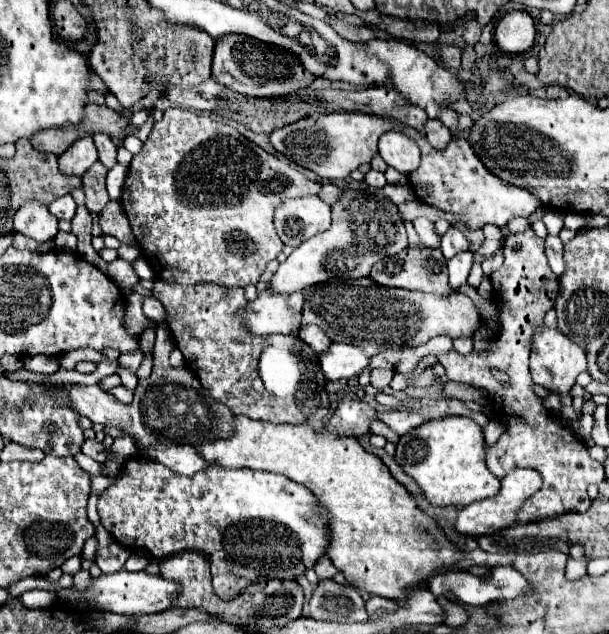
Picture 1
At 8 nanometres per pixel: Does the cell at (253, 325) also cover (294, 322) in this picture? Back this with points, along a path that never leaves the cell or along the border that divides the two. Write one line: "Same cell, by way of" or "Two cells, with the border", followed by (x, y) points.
Same cell, by way of (273, 324)

